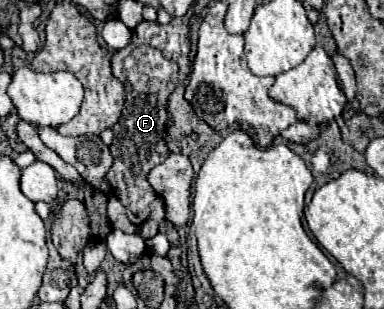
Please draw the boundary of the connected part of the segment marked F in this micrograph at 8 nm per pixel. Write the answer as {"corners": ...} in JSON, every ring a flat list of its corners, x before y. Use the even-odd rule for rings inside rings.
{"corners":[[182,16,182,18,174,18,168,26,160,26,158,22,138,24,132,32,130,44,112,56,112,72,126,88,126,104,124,104,124,110,122,110,118,124,112,128,114,142,110,144,110,150,114,156,114,166,106,174,106,180,110,182,114,196,118,196,122,200,126,214,128,214,128,220,136,226,142,226,142,222,150,216,150,202,156,198,156,192,146,182,146,174,150,172,150,168,164,162,168,156,168,146,164,140,166,120,168,120,166,102,168,102,168,96,172,94,174,82,176,82,176,70,178,70,176,58,178,58,178,54,188,56,188,52,190,52,190,26,188,26,188,18]]}

